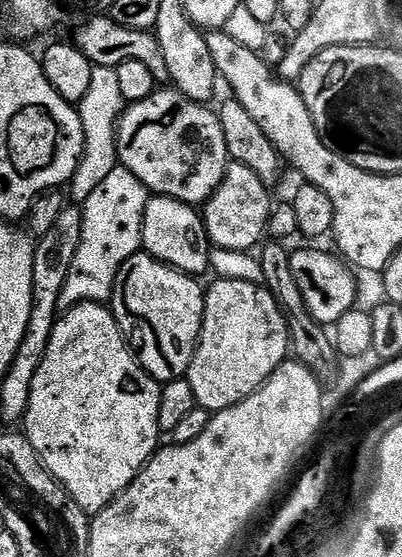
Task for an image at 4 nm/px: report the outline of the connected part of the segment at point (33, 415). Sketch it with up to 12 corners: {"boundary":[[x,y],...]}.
{"boundary":[[105,303],[55,319],[24,435],[97,514],[160,447]]}

